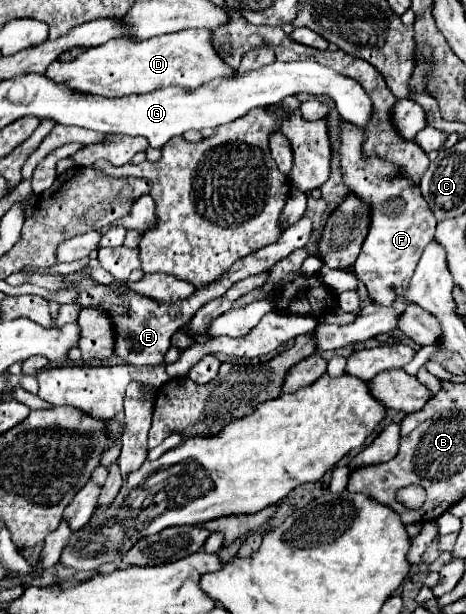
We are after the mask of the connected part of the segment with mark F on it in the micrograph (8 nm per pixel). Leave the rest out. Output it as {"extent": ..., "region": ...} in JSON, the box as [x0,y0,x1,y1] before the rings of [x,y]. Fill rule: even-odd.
{"extent":[339,121,437,307],"region":[[[347,121],[339,127],[339,159],[341,175],[349,193],[369,207],[371,223],[361,247],[361,253],[353,265],[359,281],[365,283],[371,301],[383,307],[391,307],[399,295],[403,295],[413,277],[415,265],[425,249],[425,245],[435,235],[437,219],[431,213],[427,201],[419,191],[419,185],[391,161],[379,155],[365,155],[363,141],[365,131]]]}

